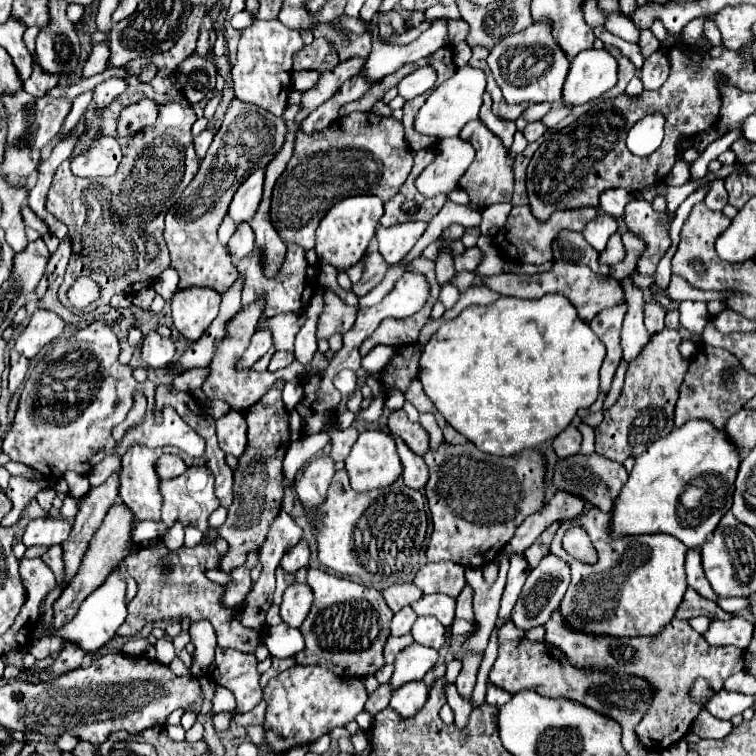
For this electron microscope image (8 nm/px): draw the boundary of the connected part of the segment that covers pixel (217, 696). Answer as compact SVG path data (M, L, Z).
M216 686L214 696L212 696L212 710L214 710L214 714L222 712L222 710L230 710L232 712L234 708L236 708L234 694L230 690L226 690L224 686Z

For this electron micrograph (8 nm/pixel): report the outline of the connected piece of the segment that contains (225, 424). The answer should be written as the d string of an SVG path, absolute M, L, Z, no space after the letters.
M234 410L216 422L218 444L224 454L240 458L246 450L246 418Z

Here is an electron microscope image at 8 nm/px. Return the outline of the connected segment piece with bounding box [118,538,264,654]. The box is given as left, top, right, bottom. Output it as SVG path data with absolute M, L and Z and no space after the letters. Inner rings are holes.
M218 538L210 546L194 546L194 548L180 548L178 552L168 552L162 540L148 540L138 546L134 554L130 554L124 560L126 572L138 582L138 594L134 596L132 602L128 602L128 618L126 622L118 628L118 636L134 636L136 632L142 630L146 622L154 620L184 620L188 618L190 622L200 622L208 620L212 622L216 636L218 636L218 646L222 648L236 648L240 652L250 652L256 650L256 646L262 644L264 640L264 630L252 630L246 628L240 622L240 608L226 608L222 604L224 588L216 582L210 582L206 578L206 570L218 568L220 558L224 558L224 552L228 552L228 542Z

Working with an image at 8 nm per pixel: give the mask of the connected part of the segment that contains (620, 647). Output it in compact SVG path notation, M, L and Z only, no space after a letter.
M556 610L552 618L544 624L544 628L546 628L546 642L552 642L552 646L564 650L572 666L580 670L600 670L600 672L640 676L646 682L650 682L654 698L644 718L636 726L636 732L643 746L654 751L668 748L688 734L690 724L700 712L700 706L692 704L686 698L686 694L698 676L706 678L712 686L718 686L718 684L722 686L722 682L728 676L744 670L740 648L712 648L704 640L704 636L698 634L688 624L688 620L674 618L660 634L650 636L650 638L648 636L644 638L610 638L610 636L594 638L594 636L572 632Z

